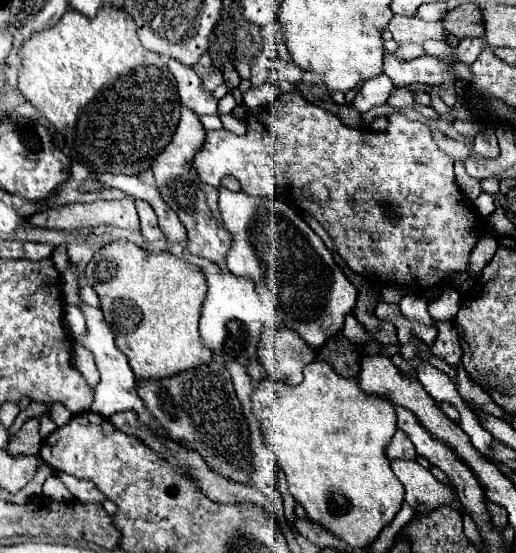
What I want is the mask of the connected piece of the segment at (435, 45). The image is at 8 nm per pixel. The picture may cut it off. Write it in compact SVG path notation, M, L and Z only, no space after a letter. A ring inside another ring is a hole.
M428 40L423 47L432 56L451 55L452 48L445 41Z

